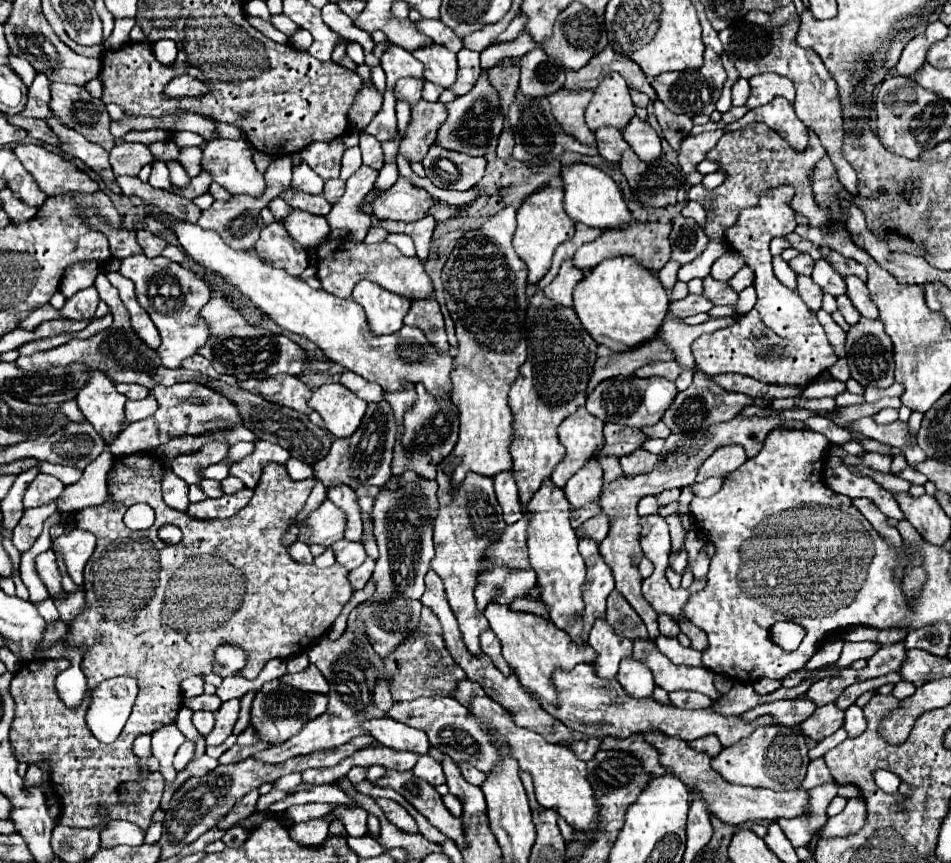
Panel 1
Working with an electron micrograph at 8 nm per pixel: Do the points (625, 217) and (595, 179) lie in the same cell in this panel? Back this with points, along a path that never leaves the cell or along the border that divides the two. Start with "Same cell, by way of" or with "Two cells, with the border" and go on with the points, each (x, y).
Same cell, by way of (601, 203)

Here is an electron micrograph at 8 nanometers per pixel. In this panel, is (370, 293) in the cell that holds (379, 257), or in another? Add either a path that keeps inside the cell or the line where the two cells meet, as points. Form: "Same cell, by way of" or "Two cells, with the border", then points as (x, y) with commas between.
Two cells, with the border (352, 297), (354, 287), (361, 280), (370, 280), (378, 284), (382, 289), (410, 298), (412, 301)

